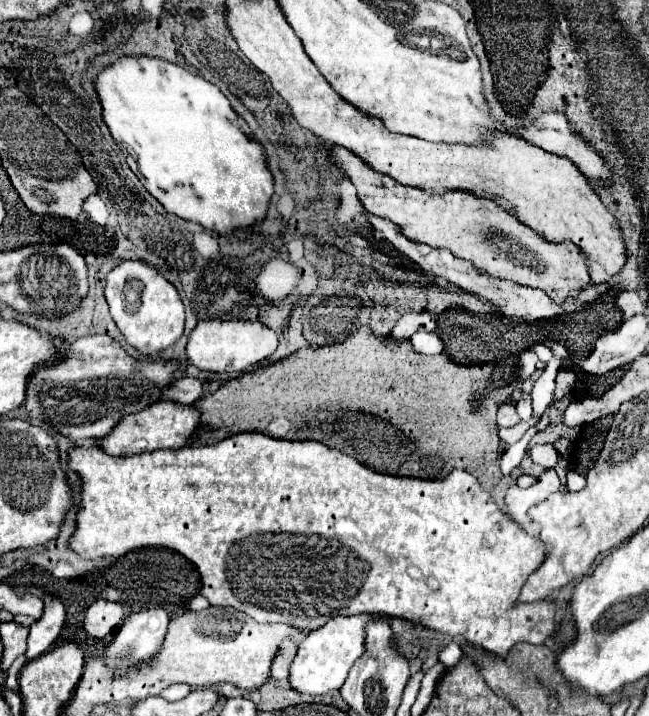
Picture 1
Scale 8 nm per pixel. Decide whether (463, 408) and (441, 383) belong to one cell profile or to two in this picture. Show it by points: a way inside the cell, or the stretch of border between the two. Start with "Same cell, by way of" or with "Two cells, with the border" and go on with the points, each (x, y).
Same cell, by way of (452, 395)

